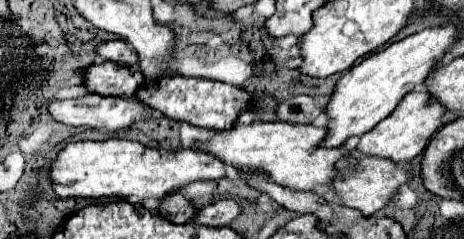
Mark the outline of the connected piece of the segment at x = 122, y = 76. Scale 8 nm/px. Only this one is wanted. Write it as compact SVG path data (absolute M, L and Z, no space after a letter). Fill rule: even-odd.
M105 62L87 68L85 86L101 96L135 96L147 84L141 72L131 72L129 66Z

